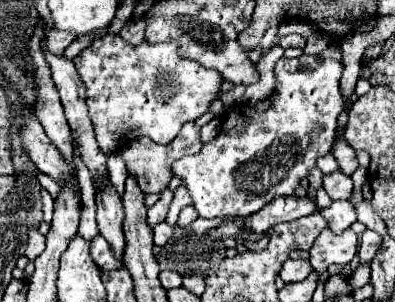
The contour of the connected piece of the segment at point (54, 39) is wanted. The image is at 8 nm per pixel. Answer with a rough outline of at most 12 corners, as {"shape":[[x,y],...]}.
{"shape":[[55,30],[47,32],[47,50],[61,56],[73,40],[73,34]]}

